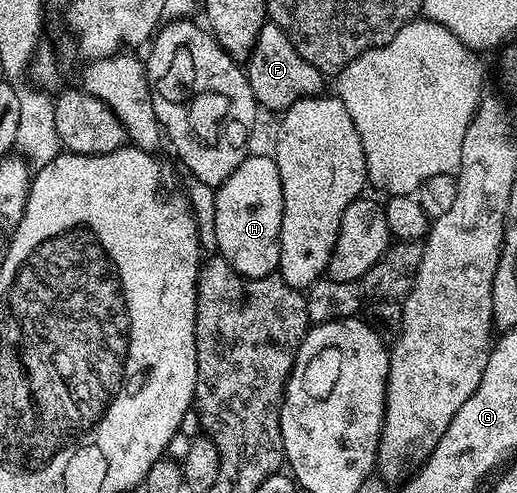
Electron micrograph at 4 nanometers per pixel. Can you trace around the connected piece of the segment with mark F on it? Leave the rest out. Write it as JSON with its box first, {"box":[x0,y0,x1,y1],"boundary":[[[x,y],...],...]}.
{"box":[246,23,325,111],"boundary":[[[265,23],[262,31],[258,31],[258,39],[254,43],[254,51],[246,62],[246,72],[248,75],[250,88],[254,99],[261,110],[277,109],[283,111],[307,97],[315,97],[323,94],[325,74],[318,71],[286,39],[286,35],[277,25]]]}

